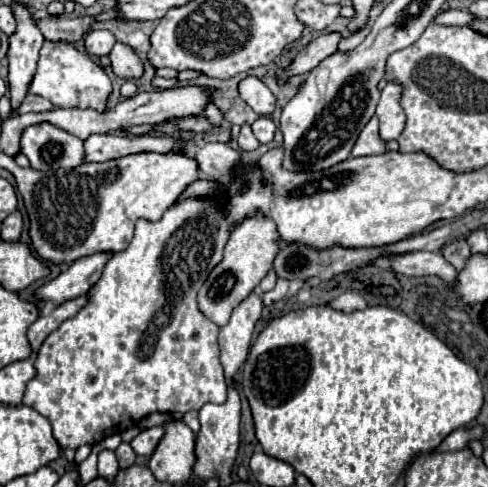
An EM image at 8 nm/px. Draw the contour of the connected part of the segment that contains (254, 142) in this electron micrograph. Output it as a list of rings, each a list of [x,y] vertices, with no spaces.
[[[243,124],[241,126],[241,134],[239,134],[239,140],[237,142],[239,142],[239,148],[241,150],[255,150],[259,146],[259,140],[253,136],[249,124]]]

